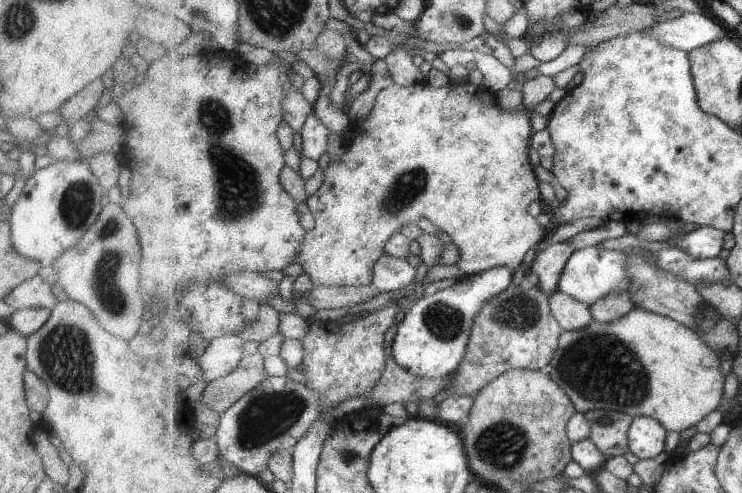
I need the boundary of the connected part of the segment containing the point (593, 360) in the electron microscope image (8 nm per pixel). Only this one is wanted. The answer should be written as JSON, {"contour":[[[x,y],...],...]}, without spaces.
{"contour":[[[635,307],[625,318],[617,320],[617,322],[599,322],[593,320],[591,326],[583,328],[583,330],[569,330],[564,331],[559,338],[559,348],[555,352],[555,358],[551,360],[551,370],[549,374],[563,390],[567,390],[567,394],[571,396],[577,411],[582,413],[589,412],[590,410],[603,409],[607,411],[619,411],[622,413],[630,414],[634,419],[639,416],[649,416],[659,420],[667,428],[669,432],[683,432],[691,426],[696,426],[705,418],[710,412],[720,409],[723,394],[725,394],[725,372],[721,368],[721,356],[719,352],[715,352],[703,338],[699,338],[699,334],[691,327],[685,326],[683,323],[677,322],[675,319],[661,316],[660,314],[648,311],[641,307]]]}

